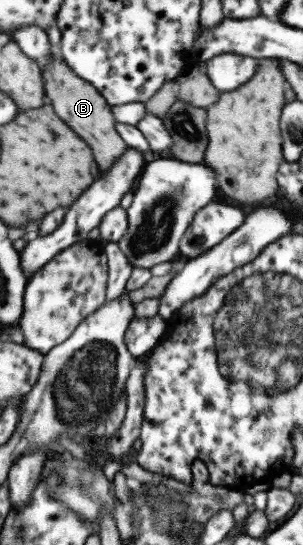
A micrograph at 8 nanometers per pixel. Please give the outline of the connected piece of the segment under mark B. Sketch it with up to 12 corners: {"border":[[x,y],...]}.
{"border":[[58,49],[43,77],[55,111],[105,173],[130,147],[111,104]]}

